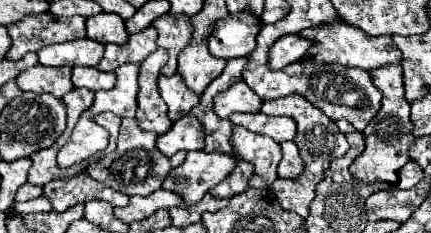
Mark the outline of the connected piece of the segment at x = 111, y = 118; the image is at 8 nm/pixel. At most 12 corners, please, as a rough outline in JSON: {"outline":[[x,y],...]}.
{"outline":[[99,113],[93,121],[109,131],[109,147],[106,153],[115,149],[121,117],[115,113]]}

